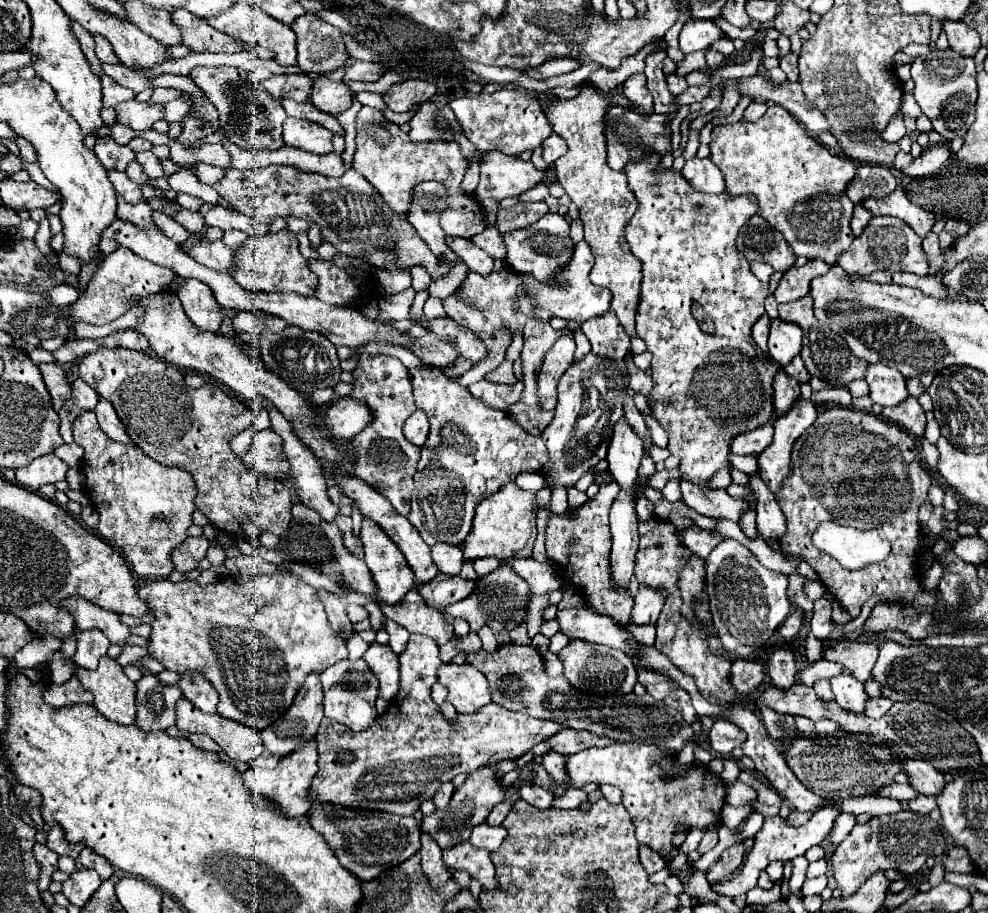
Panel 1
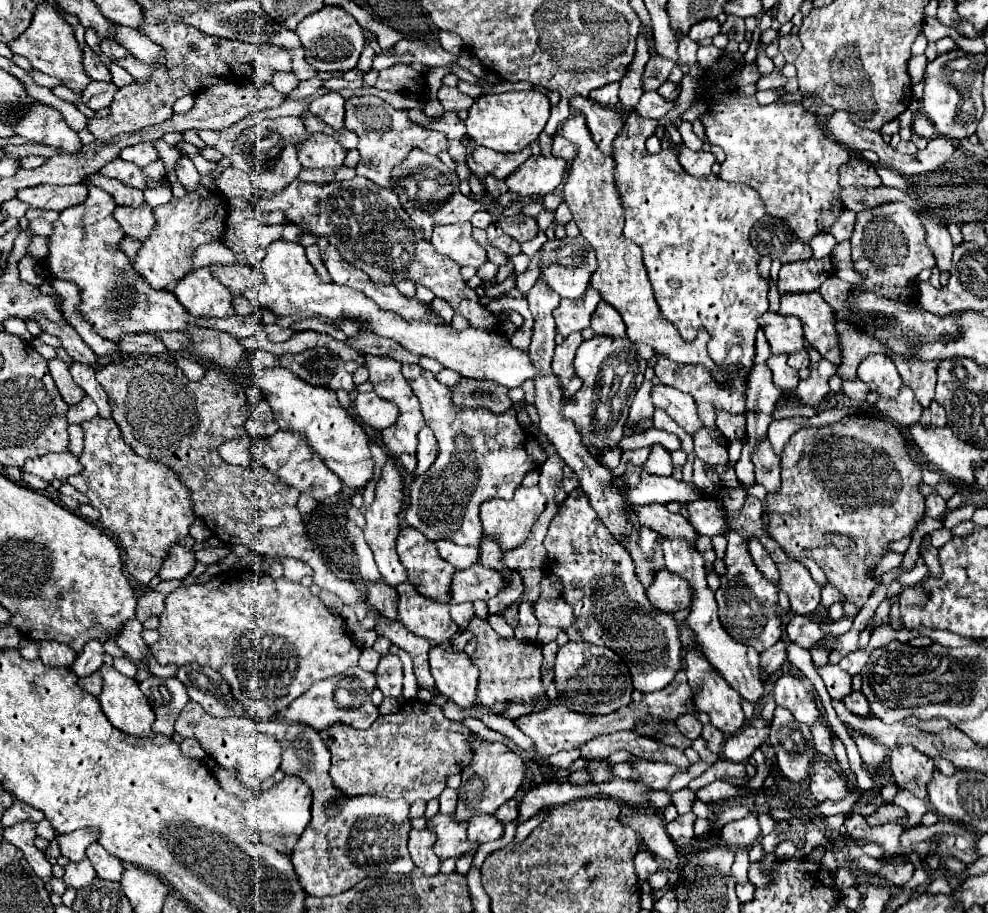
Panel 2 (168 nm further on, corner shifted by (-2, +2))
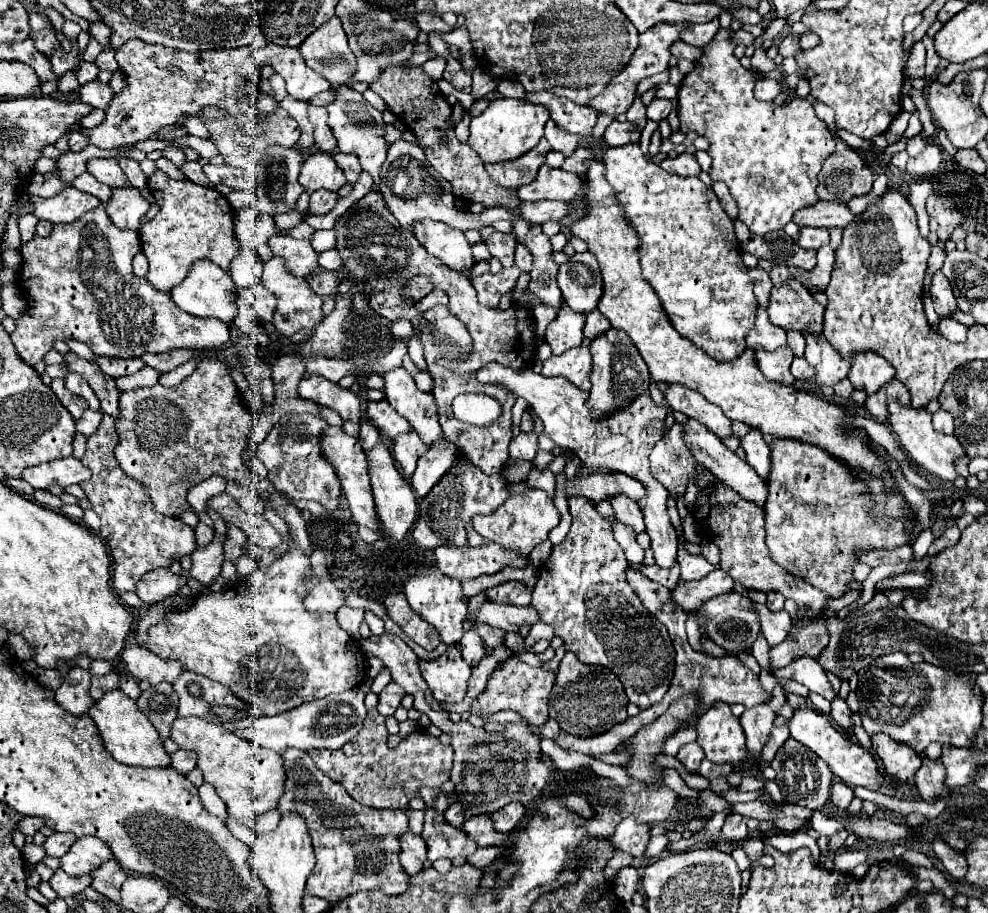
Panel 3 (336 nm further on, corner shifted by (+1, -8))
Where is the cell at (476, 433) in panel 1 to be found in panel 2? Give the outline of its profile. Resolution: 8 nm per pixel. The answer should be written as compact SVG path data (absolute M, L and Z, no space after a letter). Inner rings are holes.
M404 364L402 376L420 400L426 426L432 428L434 438L440 444L440 454L432 468L414 478L410 486L406 520L432 542L450 540L454 544L478 546L482 538L482 524L478 518L480 504L490 498L512 500L524 474L544 464L546 452L538 442L534 442L534 436L518 424L514 408L504 414L484 412L482 408L472 408L458 414L452 406L450 388L440 384L432 372L426 372L418 364ZM422 400L442 400L444 408L432 408L430 402Z

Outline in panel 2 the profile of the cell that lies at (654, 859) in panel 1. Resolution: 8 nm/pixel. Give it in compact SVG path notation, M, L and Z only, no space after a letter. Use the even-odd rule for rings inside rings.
M640 850L636 856L634 856L634 870L636 870L636 876L640 882L646 882L648 876L652 876L656 870L658 870L658 862L654 858L652 852L648 850Z

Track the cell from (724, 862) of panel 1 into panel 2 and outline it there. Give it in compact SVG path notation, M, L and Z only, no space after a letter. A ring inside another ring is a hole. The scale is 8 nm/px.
M750 812L742 820L734 820L726 824L720 830L720 838L730 846L730 848L744 848L752 846L756 838L760 836L760 824L758 824L758 812Z

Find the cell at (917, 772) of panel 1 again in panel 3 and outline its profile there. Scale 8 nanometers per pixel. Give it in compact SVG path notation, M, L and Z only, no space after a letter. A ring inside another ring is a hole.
M877 734L871 740L877 756L885 766L885 774L889 774L907 790L915 788L915 774L921 768L921 756L903 742L889 740L885 734Z

